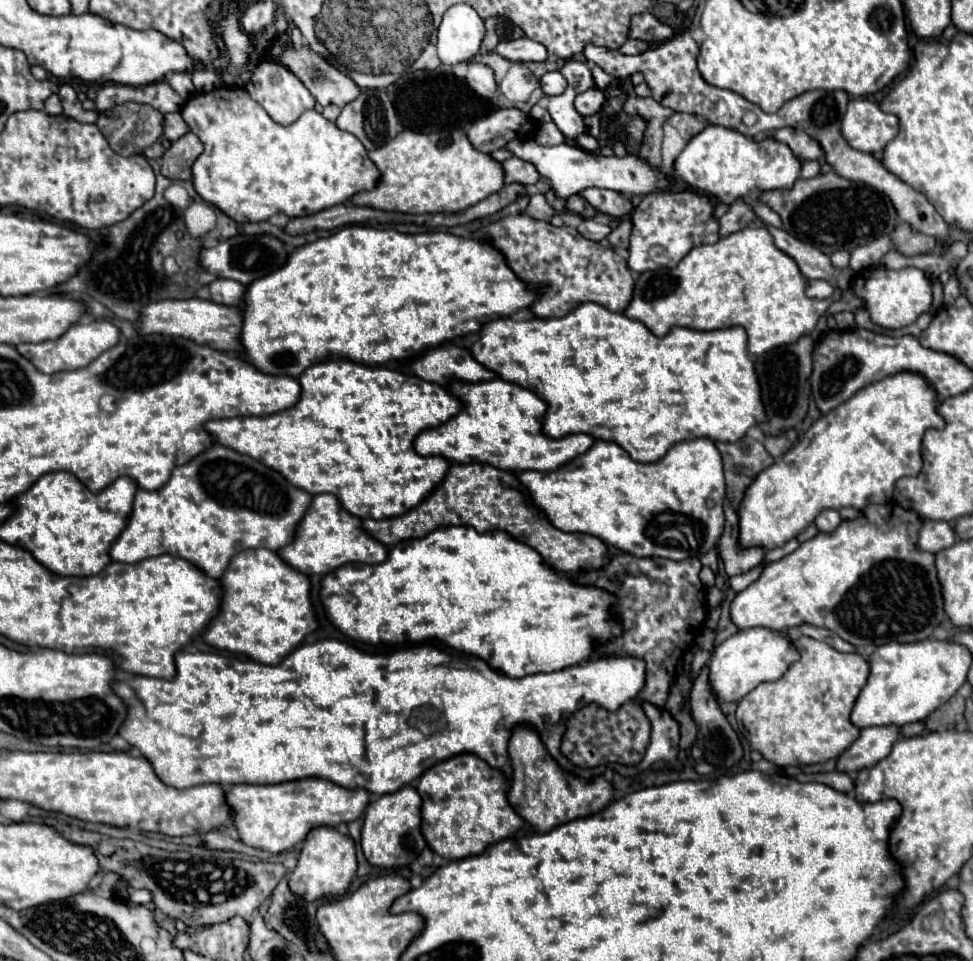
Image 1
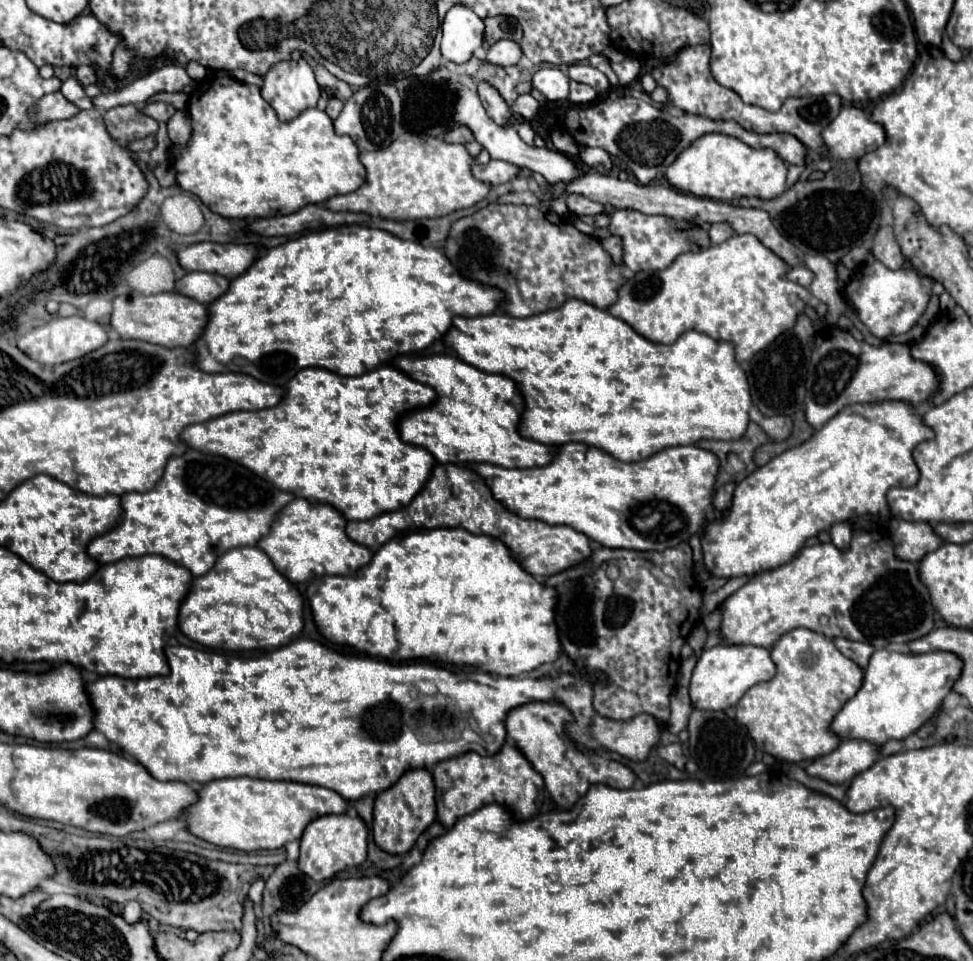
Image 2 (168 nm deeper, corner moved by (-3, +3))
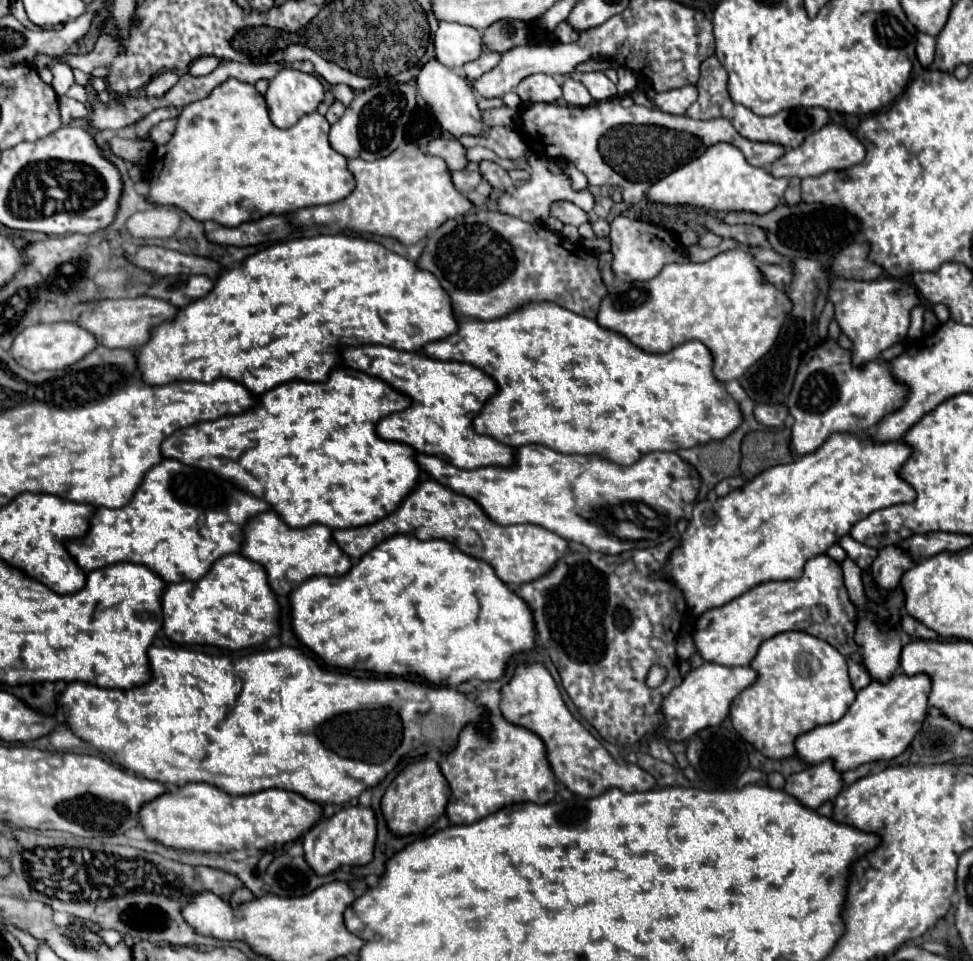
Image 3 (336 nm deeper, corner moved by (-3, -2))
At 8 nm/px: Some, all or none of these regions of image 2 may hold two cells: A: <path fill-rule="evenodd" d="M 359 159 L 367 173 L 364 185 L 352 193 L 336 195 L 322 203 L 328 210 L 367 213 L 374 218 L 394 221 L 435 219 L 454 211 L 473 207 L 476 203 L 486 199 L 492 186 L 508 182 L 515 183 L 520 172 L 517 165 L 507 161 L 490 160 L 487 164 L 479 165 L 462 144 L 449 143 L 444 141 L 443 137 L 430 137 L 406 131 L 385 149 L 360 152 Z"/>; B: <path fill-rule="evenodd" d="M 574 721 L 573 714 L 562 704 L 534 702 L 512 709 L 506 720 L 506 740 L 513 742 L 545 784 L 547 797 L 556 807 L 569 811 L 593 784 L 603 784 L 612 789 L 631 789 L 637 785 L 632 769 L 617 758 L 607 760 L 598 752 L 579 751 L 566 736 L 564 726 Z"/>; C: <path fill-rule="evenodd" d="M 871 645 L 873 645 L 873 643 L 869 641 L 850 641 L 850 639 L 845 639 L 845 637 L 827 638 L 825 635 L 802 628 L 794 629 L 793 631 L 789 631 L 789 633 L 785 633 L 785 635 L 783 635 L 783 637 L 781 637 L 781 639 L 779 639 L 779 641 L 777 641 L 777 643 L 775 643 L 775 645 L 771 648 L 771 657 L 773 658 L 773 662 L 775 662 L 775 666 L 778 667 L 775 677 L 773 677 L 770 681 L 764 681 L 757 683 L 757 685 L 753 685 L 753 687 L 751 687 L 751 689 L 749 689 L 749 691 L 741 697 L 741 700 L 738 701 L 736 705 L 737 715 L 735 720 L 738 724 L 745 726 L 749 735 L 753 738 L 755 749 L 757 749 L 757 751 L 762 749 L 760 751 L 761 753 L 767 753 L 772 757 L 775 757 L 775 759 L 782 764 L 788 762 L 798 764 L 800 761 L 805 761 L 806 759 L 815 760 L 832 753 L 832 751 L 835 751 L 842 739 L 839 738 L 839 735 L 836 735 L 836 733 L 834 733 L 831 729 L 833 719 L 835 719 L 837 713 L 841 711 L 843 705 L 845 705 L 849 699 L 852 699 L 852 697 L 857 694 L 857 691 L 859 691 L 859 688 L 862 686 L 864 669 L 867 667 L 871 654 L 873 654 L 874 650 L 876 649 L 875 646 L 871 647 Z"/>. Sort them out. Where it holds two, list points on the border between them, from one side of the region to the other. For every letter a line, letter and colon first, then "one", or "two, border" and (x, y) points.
A: two, border (474, 161), (471, 165), (472, 174), (491, 186)
B: one
C: two, border (832, 638), (832, 643), (863, 669)

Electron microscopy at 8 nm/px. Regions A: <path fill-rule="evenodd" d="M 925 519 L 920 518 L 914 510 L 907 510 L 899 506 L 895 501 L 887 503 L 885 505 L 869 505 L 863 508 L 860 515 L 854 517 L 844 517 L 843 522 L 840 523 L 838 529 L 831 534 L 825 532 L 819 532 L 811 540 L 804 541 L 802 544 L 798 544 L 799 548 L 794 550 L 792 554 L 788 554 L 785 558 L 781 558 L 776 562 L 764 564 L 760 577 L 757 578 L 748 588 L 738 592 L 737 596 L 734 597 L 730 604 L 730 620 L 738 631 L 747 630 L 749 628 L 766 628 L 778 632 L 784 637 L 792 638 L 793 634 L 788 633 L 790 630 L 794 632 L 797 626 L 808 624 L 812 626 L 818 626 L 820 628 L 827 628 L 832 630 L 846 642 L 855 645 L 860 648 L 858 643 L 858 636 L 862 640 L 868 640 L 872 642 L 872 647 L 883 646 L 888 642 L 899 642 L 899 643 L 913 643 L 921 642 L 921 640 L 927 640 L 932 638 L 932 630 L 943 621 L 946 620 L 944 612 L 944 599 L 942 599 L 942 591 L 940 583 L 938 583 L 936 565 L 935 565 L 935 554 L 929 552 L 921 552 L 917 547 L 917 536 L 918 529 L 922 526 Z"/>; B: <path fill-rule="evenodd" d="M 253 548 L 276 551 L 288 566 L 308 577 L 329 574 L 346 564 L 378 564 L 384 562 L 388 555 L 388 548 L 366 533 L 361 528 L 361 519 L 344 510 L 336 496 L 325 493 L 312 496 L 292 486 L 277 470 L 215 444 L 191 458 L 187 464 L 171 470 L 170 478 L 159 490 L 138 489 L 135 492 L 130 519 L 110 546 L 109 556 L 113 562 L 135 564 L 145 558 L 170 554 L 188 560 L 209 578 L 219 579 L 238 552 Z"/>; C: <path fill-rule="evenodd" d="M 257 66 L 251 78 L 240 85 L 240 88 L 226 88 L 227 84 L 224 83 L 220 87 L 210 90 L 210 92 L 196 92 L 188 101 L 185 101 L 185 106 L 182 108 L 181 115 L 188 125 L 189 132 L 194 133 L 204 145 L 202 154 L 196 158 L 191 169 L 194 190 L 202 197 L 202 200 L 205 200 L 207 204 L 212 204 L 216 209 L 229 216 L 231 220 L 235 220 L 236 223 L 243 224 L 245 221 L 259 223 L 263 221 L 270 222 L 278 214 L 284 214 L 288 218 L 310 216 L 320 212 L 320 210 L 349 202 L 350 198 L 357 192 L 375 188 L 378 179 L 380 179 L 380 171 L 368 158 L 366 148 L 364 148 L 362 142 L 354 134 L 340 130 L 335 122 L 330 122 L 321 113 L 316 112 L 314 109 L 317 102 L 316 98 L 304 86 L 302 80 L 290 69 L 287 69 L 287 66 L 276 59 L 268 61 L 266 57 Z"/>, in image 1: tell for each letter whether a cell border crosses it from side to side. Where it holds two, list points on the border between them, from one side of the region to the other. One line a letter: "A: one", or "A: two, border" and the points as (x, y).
A: one
B: two, border (312, 496), (295, 527), (292, 539), (276, 551)
C: two, border (243, 84), (247, 93), (275, 121), (283, 125), (291, 123), (304, 111), (313, 109)

